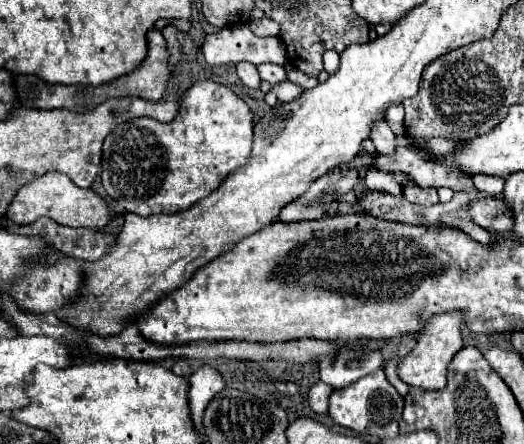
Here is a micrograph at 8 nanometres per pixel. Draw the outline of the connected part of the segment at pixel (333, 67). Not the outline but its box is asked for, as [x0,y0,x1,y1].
[324,51,340,75]

